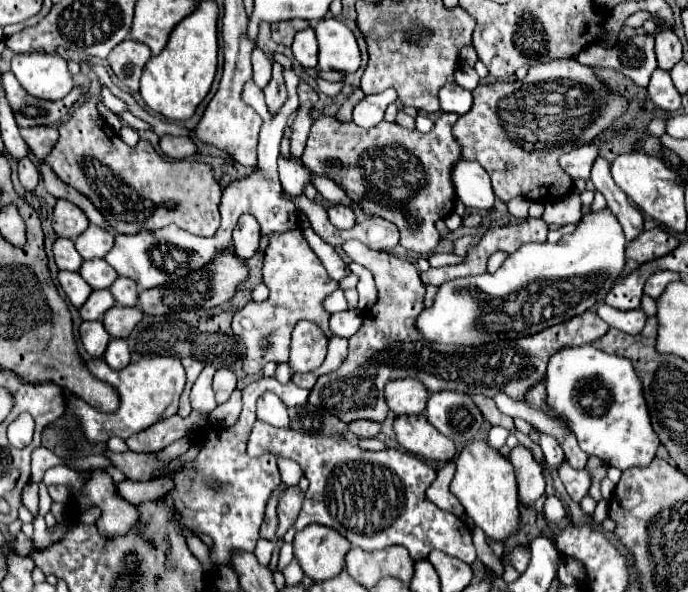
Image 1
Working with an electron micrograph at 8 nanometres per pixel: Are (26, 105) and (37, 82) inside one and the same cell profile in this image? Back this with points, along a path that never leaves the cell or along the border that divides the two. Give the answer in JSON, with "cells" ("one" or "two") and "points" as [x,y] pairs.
{"cells":"two","points":[[11,70],[17,77],[19,84],[27,91],[27,94],[41,100],[58,102],[60,99],[66,98],[67,94],[74,87]]}

